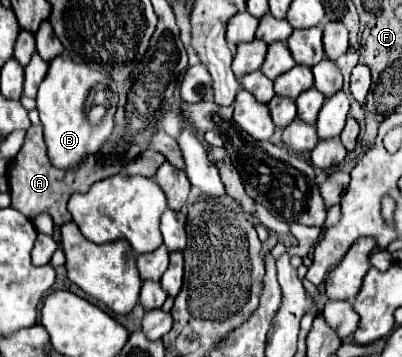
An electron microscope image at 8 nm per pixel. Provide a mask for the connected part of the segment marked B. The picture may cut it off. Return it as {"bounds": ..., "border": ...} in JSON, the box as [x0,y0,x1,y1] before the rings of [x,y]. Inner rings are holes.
{"bounds":[36,54,114,170],"border":[[[62,54],[50,62],[50,70],[38,88],[36,104],[38,104],[40,120],[44,126],[44,140],[48,146],[48,156],[56,168],[62,168],[62,170],[78,168],[82,164],[82,160],[86,160],[88,156],[92,156],[100,150],[102,142],[108,140],[108,136],[114,128],[114,106],[110,108],[110,112],[106,114],[106,118],[100,126],[92,126],[86,118],[84,102],[86,102],[88,92],[96,84],[110,84],[110,78],[106,74],[94,72],[88,64],[76,64],[66,54]]]}

